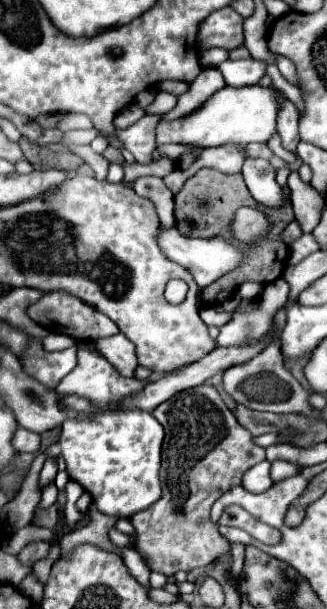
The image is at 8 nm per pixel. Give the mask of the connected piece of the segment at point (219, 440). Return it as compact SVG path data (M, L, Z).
M196 386L188 388L170 400L162 402L152 416L162 424L166 436L162 444L162 468L160 468L160 482L162 482L162 498L146 508L144 512L132 514L132 526L136 528L136 546L142 556L146 556L146 564L150 570L162 572L166 576L174 576L176 572L190 572L194 568L206 568L216 562L220 556L230 552L230 542L220 536L218 526L210 522L210 508L212 504L230 488L242 484L242 476L246 470L256 466L258 462L266 460L264 448L252 442L252 434L238 424L234 414L228 410L224 400L220 398L214 386Z

